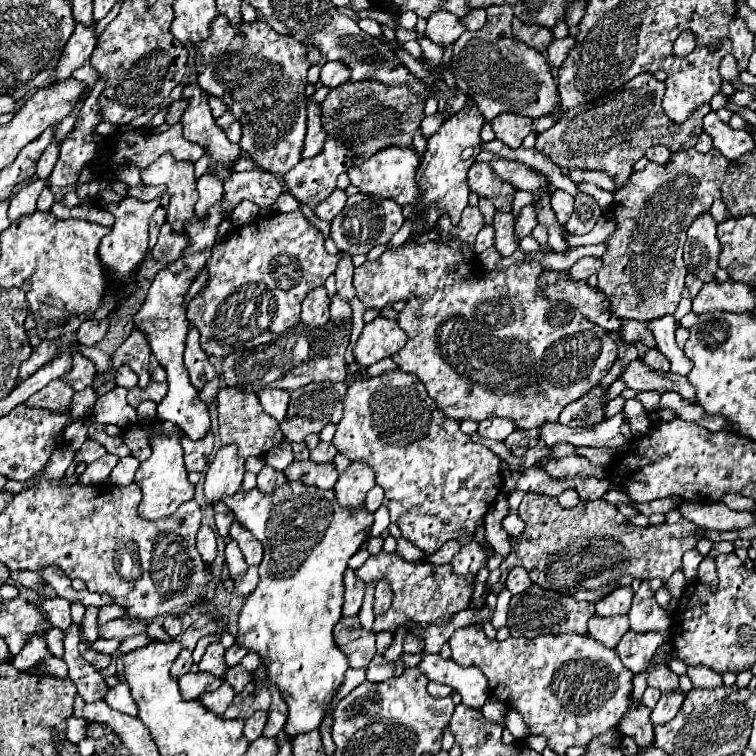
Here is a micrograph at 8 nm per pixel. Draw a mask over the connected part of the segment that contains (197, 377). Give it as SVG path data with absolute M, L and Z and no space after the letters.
M192 326L186 338L186 350L184 350L184 366L190 372L190 382L194 384L196 390L202 390L206 382L210 382L216 376L214 366L210 364L208 356L200 348L200 334Z

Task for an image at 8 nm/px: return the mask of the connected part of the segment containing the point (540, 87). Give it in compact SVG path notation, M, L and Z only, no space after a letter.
M488 6L486 14L488 20L484 28L476 32L464 32L452 46L454 58L450 68L456 76L456 86L466 96L474 98L478 110L488 122L502 112L514 112L536 120L540 116L550 116L554 110L558 110L560 118L560 96L550 72L550 64L538 50L512 38L512 8Z

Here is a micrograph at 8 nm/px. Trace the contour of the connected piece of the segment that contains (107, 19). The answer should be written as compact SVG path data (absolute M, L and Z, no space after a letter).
M117 2L105 17L96 23L95 35L97 38L103 33L106 26L118 15L121 5L121 2Z

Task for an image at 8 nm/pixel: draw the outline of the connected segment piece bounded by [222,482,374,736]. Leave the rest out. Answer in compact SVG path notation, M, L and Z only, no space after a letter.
M286 482L272 494L264 494L258 488L238 488L236 494L224 496L222 502L236 512L238 522L246 526L264 546L260 582L256 590L246 598L240 612L238 644L262 656L270 680L284 694L284 700L290 708L286 732L296 736L316 730L326 716L328 702L334 698L336 690L344 680L344 672L350 666L346 654L334 644L332 630L336 622L342 618L342 574L348 568L348 560L360 550L364 540L370 536L374 514L366 510L366 506L352 510L342 508L336 500L334 490L320 490L300 482Z

